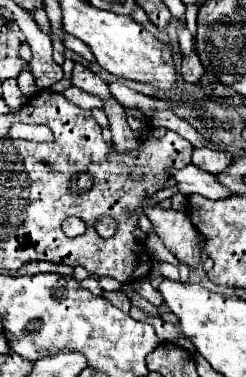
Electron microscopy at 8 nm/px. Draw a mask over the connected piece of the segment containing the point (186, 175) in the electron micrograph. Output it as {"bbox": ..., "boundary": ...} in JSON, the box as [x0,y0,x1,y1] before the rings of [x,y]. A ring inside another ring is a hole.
{"bbox":[169,164,229,198],"boundary":[[[187,164],[181,170],[169,170],[169,176],[175,178],[177,188],[181,194],[189,196],[189,194],[201,194],[205,198],[225,198],[229,196],[229,192],[217,182],[217,178],[205,170],[199,170],[193,164]]]}

